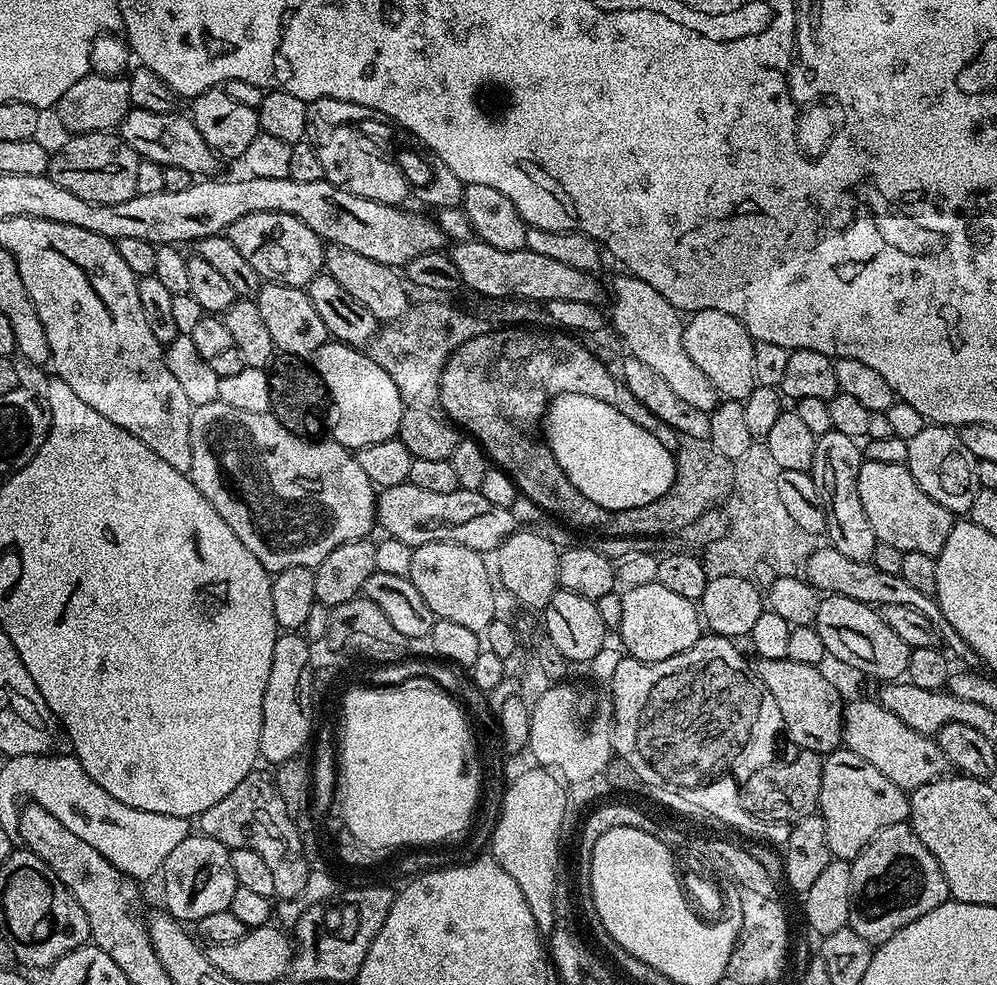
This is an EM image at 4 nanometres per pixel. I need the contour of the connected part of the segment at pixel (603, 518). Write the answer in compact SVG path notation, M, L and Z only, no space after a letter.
M497 329L464 342L443 368L442 378L439 379L439 407L447 419L463 431L468 430L467 433L479 441L489 459L512 478L523 497L525 495L530 498L542 511L557 516L562 523L569 524L572 528L596 528L599 524L601 527L607 525L610 513L602 506L590 502L586 494L573 486L570 478L566 478L566 474L558 466L548 445L540 441L540 425L552 400L564 393L584 394L586 398L598 398L598 402L611 404L616 400L628 400L626 418L650 430L650 434L654 434L654 438L658 438L662 446L674 452L682 440L673 428L662 422L662 418L654 418L654 414L650 414L650 410L646 410L646 406L642 406L642 402L638 402L638 398L630 394L628 387L618 379L617 373L603 364L591 347L583 348L576 341L579 339L567 333L553 333L542 330Z

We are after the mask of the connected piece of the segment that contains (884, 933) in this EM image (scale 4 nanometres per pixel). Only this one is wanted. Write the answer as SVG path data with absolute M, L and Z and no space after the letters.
M911 823L886 826L851 861L850 918L848 927L873 946L886 942L902 926L922 918L949 899L946 878L930 850L914 834Z

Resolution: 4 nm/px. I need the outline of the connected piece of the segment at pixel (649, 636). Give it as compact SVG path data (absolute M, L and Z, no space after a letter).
M657 583L627 589L622 595L618 635L623 651L644 664L662 662L662 658L674 658L674 654L688 652L702 635L702 617L697 601L673 594L666 590L666 586Z

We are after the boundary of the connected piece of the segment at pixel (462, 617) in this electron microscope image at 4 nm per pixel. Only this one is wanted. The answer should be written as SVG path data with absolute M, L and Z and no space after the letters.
M430 542L412 549L408 580L414 582L418 594L426 601L426 606L437 620L454 622L466 626L466 630L483 633L490 622L497 619L496 592L492 589L494 576L481 553L454 542Z

